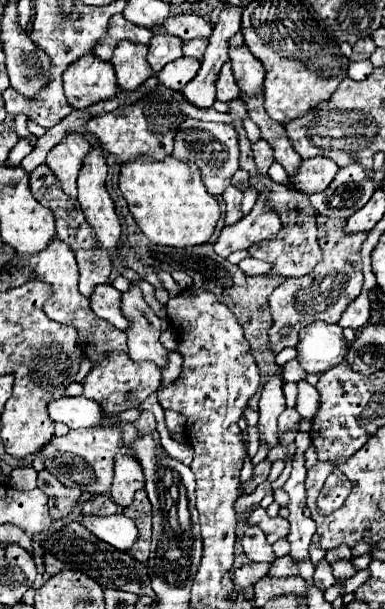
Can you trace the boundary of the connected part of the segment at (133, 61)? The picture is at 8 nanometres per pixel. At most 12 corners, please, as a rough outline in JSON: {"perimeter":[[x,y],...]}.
{"perimeter":[[121,41],[111,59],[119,89],[135,91],[153,69],[147,45]]}

